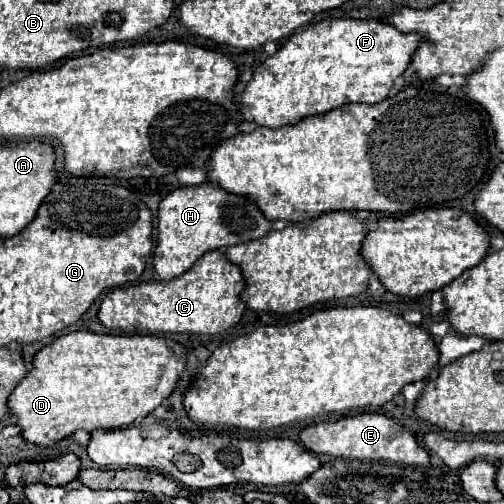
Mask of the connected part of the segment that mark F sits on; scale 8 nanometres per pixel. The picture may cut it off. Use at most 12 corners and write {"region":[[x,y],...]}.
{"region":[[376,19],[296,31],[238,109],[282,127],[380,103],[422,37]]}

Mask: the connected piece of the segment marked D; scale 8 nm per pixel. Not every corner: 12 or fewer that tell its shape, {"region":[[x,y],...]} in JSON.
{"region":[[68,333],[10,393],[22,439],[128,427],[172,393],[166,337]]}

